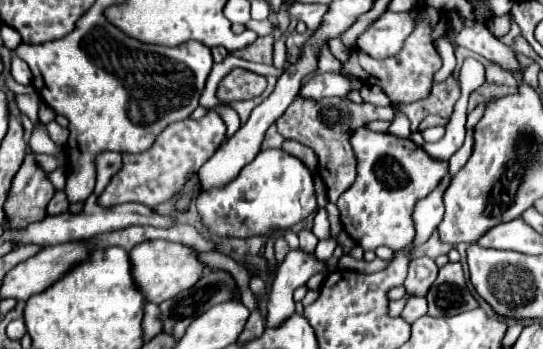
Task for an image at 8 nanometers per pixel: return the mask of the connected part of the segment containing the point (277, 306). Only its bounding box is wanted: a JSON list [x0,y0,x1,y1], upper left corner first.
[268,250,328,328]

